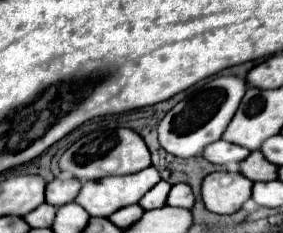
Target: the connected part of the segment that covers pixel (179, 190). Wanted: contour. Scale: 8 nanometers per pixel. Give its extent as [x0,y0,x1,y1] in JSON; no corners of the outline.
[166,185,194,209]

